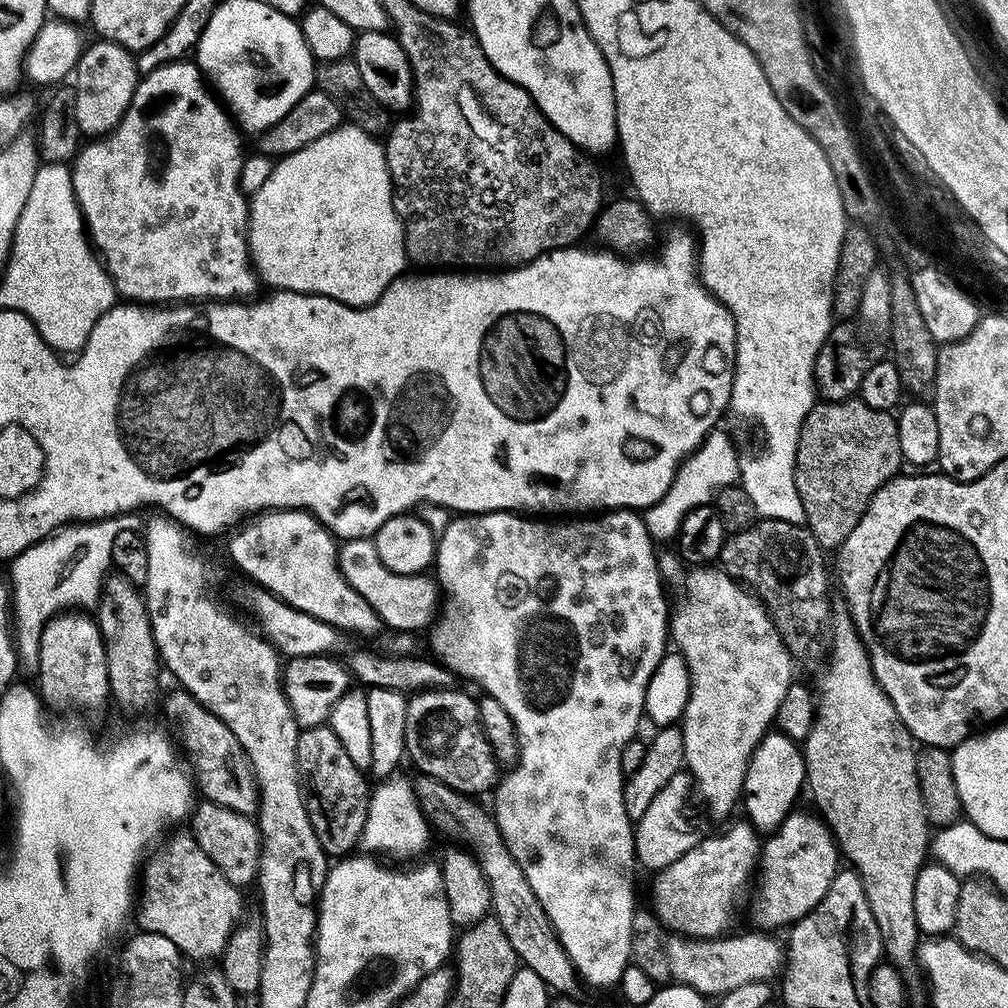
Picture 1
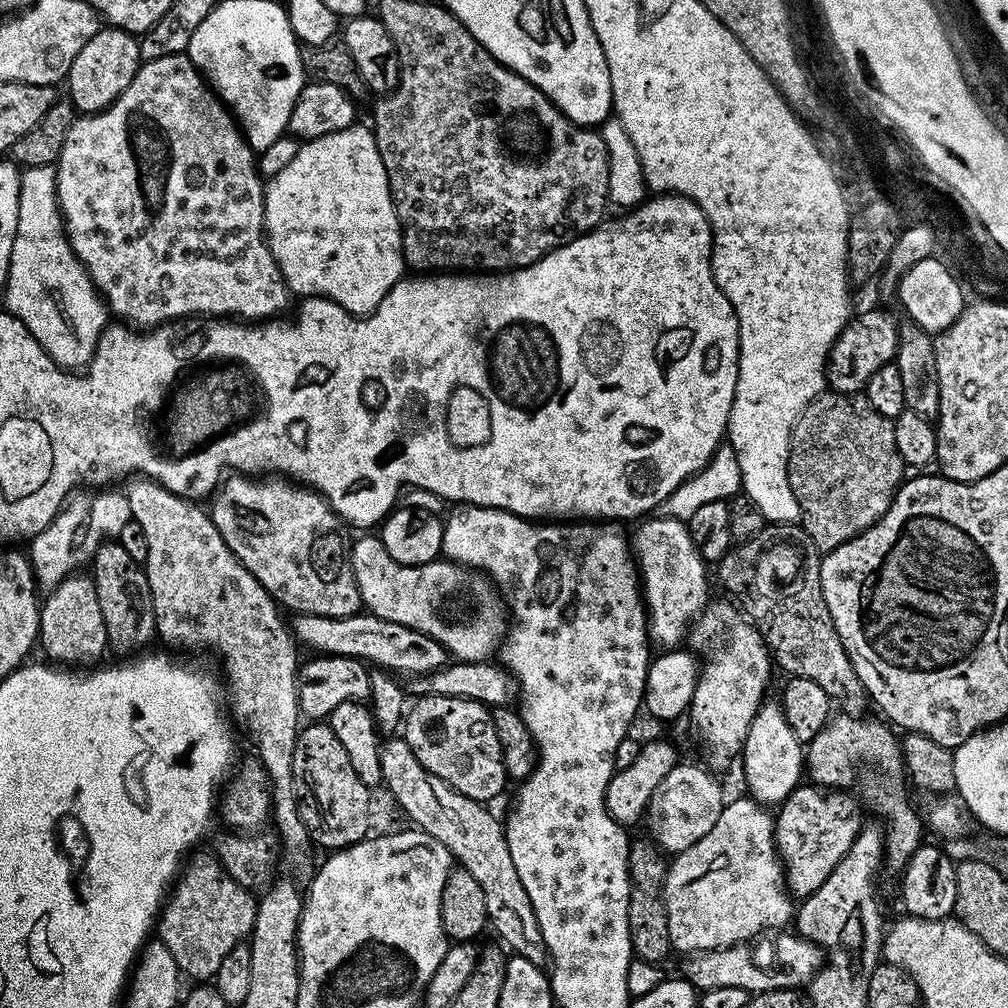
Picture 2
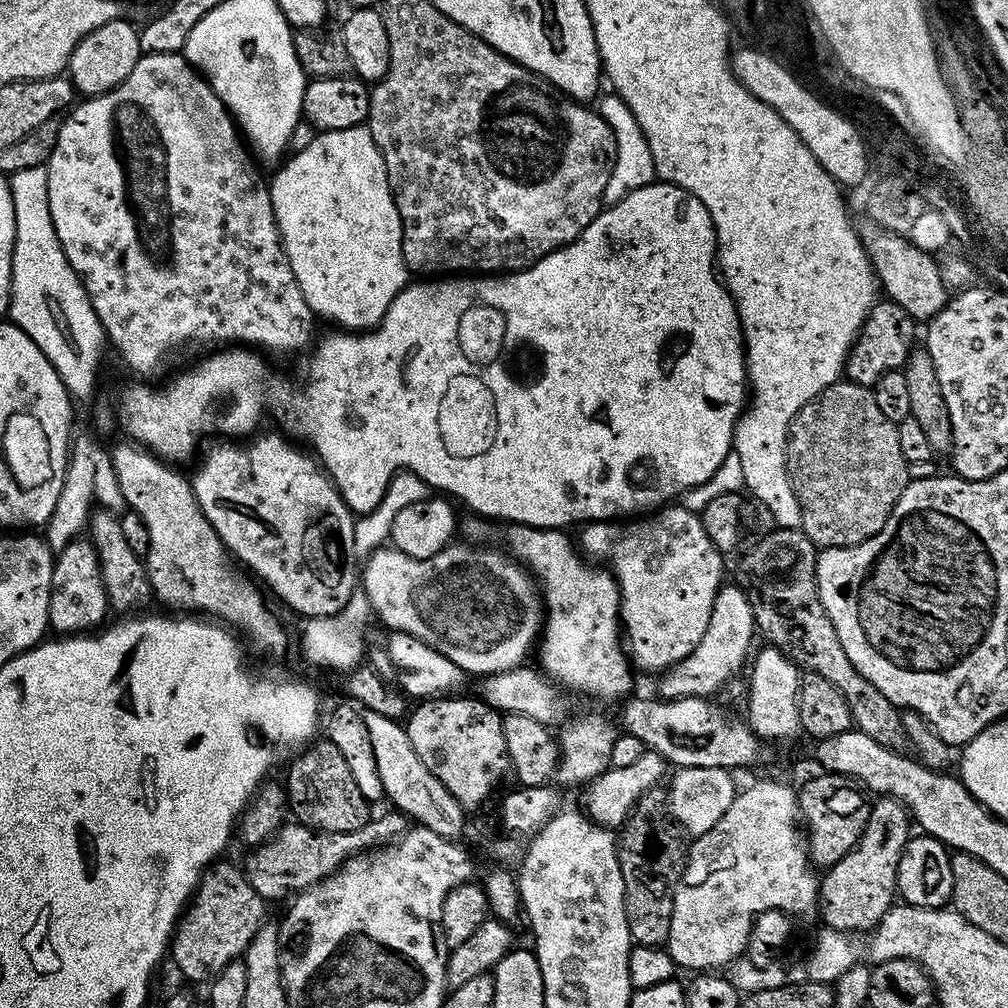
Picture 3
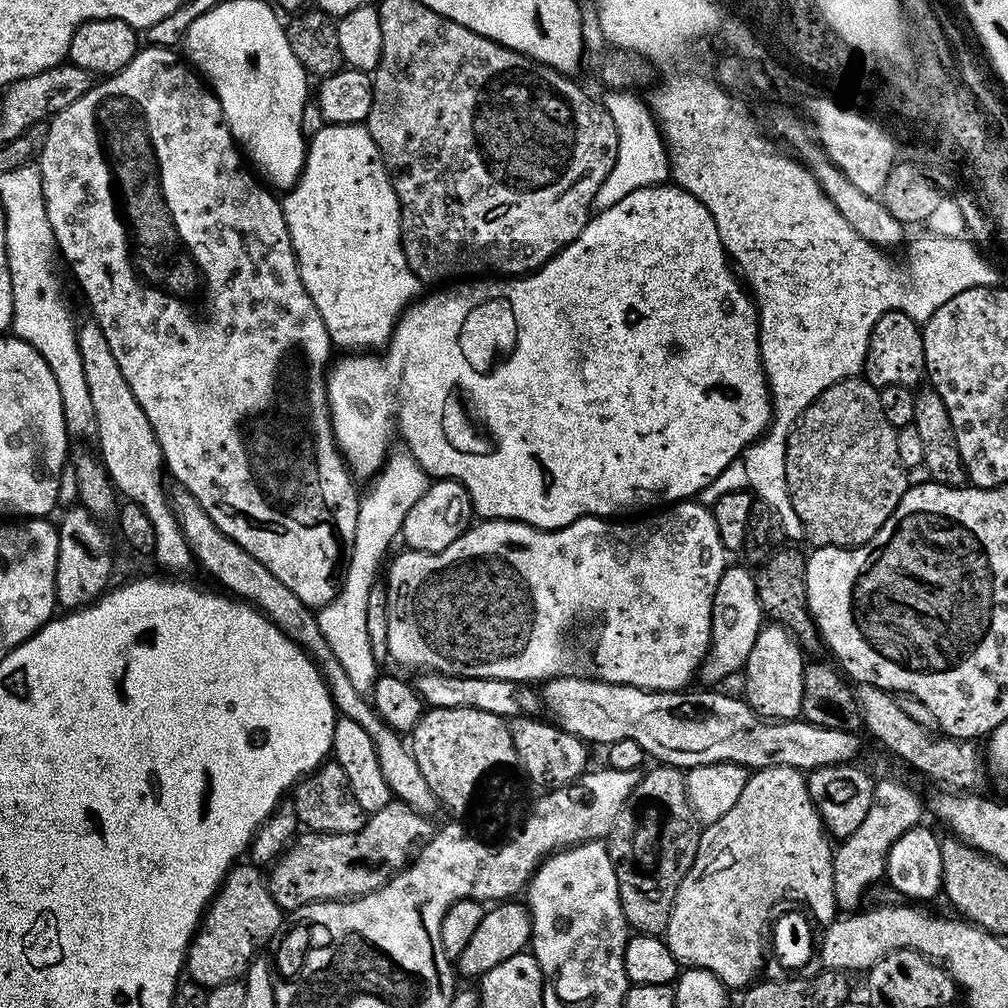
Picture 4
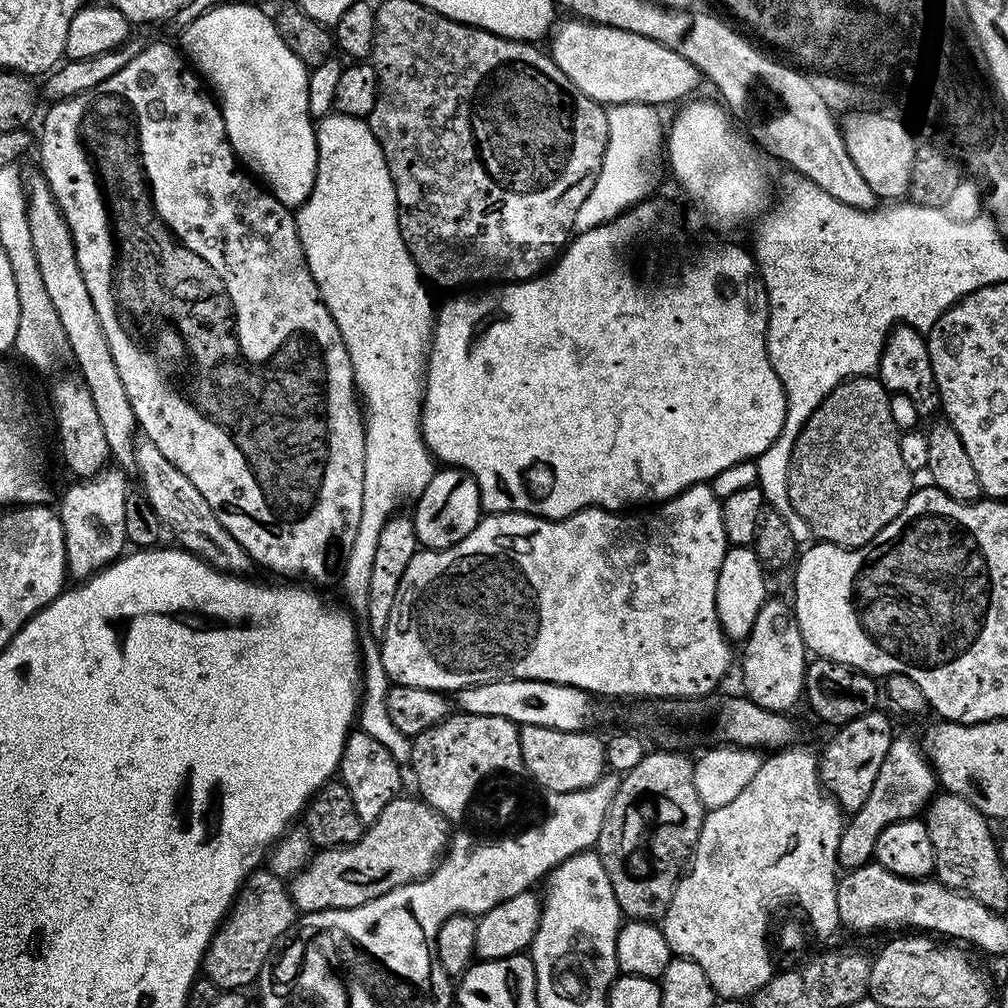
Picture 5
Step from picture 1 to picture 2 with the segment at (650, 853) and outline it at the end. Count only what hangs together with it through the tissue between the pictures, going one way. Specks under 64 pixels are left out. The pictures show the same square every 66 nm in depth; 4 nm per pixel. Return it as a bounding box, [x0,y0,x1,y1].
[646,762,726,854]

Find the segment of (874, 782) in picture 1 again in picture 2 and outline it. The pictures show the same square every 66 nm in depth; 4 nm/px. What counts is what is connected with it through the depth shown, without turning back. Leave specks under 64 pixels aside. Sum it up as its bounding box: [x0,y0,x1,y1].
[806,715,926,870]

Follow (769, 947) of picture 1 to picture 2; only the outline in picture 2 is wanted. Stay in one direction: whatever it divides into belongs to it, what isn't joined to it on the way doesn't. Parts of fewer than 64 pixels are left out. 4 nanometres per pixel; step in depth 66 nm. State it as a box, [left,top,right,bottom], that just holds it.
[683,933,822,994]

